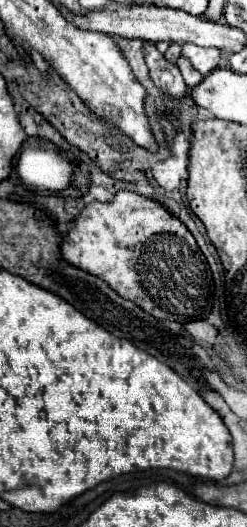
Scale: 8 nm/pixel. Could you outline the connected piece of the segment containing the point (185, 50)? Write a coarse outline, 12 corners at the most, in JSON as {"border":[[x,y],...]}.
{"border":[[193,43],[181,45],[181,55],[201,73],[219,65],[219,49]]}

